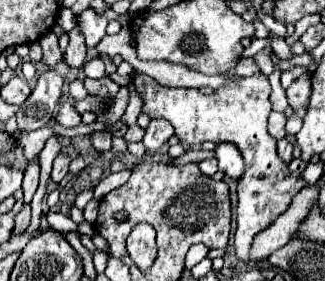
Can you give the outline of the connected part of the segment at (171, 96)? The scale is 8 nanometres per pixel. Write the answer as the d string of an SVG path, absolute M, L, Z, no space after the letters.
M137 74L135 80L135 90L143 100L143 108L141 112L147 114L149 118L165 118L171 122L171 126L175 128L177 138L191 148L199 148L205 140L211 140L215 144L219 142L233 142L245 160L245 174L239 178L239 186L237 186L237 196L239 196L239 204L237 204L237 230L235 230L235 252L237 256L242 257L239 260L249 260L249 248L253 242L253 236L261 230L265 230L279 214L283 214L287 210L287 206L291 204L293 196L305 186L305 182L301 180L301 176L293 176L287 170L287 164L281 162L281 158L277 156L275 150L275 138L267 132L267 118L271 112L271 102L269 102L269 94L271 94L271 86L267 76L251 76L251 78L243 78L239 84L227 84L219 90L215 90L211 96L203 96L199 90L195 88L169 88L169 86L161 86L157 80L153 80L151 76L145 74Z

